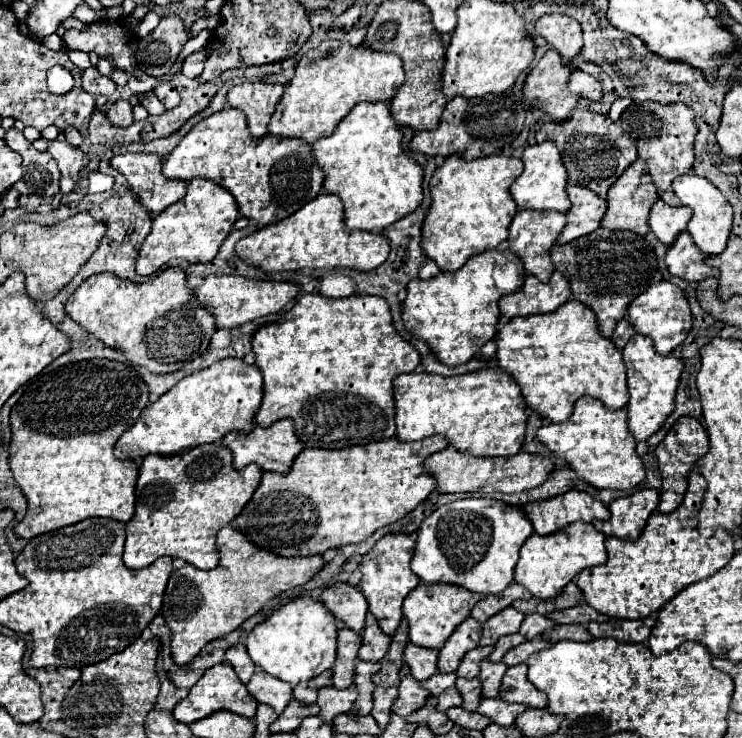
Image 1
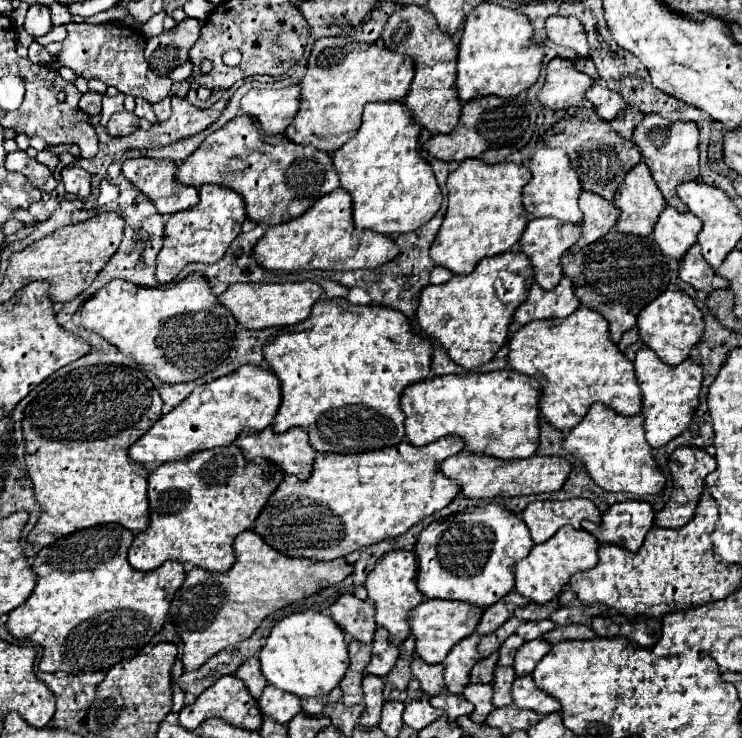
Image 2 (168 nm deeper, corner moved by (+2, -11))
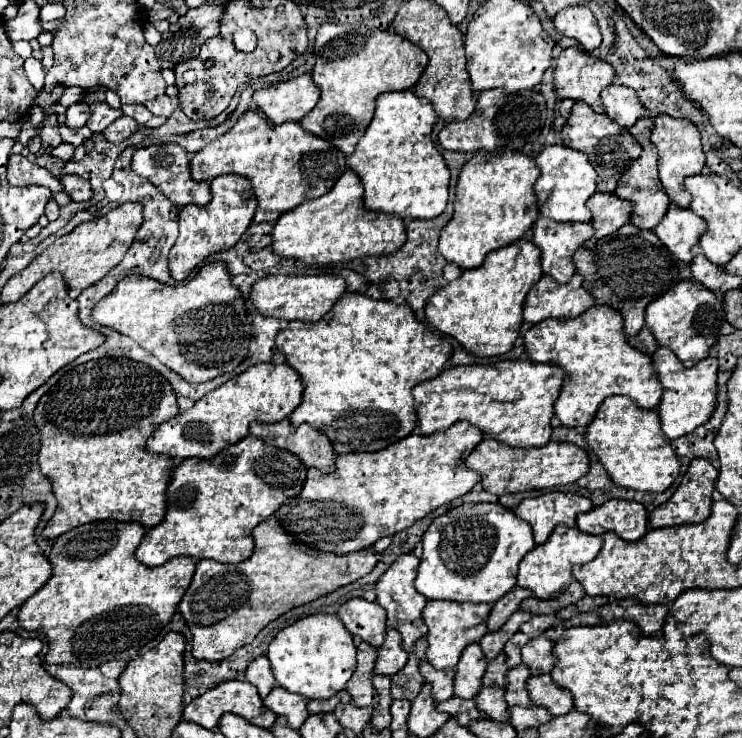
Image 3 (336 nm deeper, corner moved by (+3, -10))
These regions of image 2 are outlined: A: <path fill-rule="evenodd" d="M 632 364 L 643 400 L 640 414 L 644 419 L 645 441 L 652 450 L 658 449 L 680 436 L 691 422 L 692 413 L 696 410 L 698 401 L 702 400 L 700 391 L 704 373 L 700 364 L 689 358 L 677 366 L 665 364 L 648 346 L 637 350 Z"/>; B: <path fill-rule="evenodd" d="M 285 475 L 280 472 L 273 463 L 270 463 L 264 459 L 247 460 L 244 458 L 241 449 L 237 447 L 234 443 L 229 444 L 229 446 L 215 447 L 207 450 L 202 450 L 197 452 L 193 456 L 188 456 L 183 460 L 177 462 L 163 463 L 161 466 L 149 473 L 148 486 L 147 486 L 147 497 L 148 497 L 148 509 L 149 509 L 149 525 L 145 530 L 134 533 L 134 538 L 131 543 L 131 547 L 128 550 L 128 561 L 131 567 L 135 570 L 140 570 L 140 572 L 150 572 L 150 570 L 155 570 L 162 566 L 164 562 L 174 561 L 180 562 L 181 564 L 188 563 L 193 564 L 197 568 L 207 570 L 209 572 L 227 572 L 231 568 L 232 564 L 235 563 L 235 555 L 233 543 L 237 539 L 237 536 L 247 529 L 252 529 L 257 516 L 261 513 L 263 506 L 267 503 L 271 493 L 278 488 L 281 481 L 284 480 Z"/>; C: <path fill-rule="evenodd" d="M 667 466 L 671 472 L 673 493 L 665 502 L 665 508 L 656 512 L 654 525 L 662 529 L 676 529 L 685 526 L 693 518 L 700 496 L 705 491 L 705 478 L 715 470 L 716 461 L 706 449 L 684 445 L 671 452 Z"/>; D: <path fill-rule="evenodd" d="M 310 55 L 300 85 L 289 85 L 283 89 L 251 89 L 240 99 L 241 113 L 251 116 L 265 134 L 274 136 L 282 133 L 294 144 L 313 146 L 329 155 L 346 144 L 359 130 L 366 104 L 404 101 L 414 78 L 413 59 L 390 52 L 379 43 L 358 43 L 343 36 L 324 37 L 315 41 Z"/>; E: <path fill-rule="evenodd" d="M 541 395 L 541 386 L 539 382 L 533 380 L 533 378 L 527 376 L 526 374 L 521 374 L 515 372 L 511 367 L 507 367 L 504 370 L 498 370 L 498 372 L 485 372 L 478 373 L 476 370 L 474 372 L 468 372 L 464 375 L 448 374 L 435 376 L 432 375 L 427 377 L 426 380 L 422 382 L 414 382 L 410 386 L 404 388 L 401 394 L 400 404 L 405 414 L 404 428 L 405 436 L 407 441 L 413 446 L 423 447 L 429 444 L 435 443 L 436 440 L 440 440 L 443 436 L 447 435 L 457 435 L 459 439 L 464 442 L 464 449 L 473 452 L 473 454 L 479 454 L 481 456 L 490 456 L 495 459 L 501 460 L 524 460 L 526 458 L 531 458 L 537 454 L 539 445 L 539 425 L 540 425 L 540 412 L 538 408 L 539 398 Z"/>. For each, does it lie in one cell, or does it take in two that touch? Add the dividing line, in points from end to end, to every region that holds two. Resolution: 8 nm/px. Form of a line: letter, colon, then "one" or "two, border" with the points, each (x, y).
A: one
B: one
C: one
D: two, border (300, 85), (298, 109), (282, 133)
E: one

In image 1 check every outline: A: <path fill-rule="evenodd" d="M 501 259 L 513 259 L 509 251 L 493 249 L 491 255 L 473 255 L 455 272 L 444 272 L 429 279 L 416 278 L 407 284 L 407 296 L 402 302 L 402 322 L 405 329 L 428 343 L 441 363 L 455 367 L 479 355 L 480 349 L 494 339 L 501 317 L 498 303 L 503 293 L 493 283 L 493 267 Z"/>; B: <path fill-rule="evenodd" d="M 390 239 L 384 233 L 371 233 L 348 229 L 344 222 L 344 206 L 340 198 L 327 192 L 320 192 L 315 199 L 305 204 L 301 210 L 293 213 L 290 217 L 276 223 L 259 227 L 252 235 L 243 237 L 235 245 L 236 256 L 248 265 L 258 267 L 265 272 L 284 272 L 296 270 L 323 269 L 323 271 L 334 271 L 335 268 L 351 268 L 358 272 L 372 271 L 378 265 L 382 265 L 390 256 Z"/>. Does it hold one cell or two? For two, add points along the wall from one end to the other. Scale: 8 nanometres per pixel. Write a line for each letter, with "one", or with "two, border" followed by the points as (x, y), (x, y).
A: one
B: one

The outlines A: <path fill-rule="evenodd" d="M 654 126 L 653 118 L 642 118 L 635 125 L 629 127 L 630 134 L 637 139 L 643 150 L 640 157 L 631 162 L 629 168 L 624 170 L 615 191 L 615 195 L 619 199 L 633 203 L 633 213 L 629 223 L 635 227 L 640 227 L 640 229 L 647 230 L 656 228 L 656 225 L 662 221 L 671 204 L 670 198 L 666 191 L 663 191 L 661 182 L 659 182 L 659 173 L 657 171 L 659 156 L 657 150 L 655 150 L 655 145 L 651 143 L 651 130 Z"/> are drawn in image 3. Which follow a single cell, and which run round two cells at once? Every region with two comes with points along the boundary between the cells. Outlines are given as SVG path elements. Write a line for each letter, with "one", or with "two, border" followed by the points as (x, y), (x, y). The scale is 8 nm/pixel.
A: one

